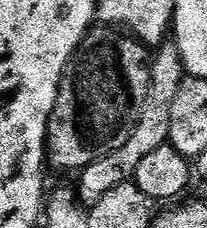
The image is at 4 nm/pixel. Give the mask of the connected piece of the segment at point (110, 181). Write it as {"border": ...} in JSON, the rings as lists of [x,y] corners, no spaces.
{"border":[[[164,41],[153,54],[149,96],[145,96],[145,108],[141,108],[141,116],[135,119],[133,136],[129,136],[129,140],[125,140],[125,144],[117,148],[117,152],[89,164],[78,175],[77,198],[84,207],[97,204],[97,200],[101,200],[105,192],[113,192],[113,188],[132,181],[141,160],[145,160],[145,156],[150,156],[155,149],[168,145],[169,112],[173,112],[173,100],[177,100],[177,88],[181,88],[184,77],[183,57],[179,55],[179,49],[175,47],[174,41]]]}

